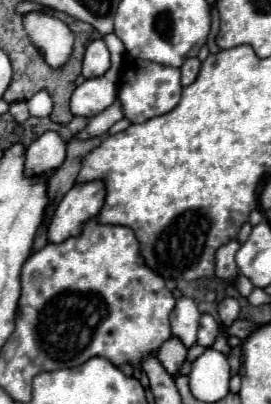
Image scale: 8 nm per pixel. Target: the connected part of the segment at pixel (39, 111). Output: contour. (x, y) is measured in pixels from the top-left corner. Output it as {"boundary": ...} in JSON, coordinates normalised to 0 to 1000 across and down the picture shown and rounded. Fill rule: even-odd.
{"boundary":[[[162,223],[140,228],[125,243],[111,243],[96,257],[103,257],[111,287],[133,287],[133,292],[170,292],[170,287],[185,287],[192,248],[185,248],[185,238],[177,238]]]}

